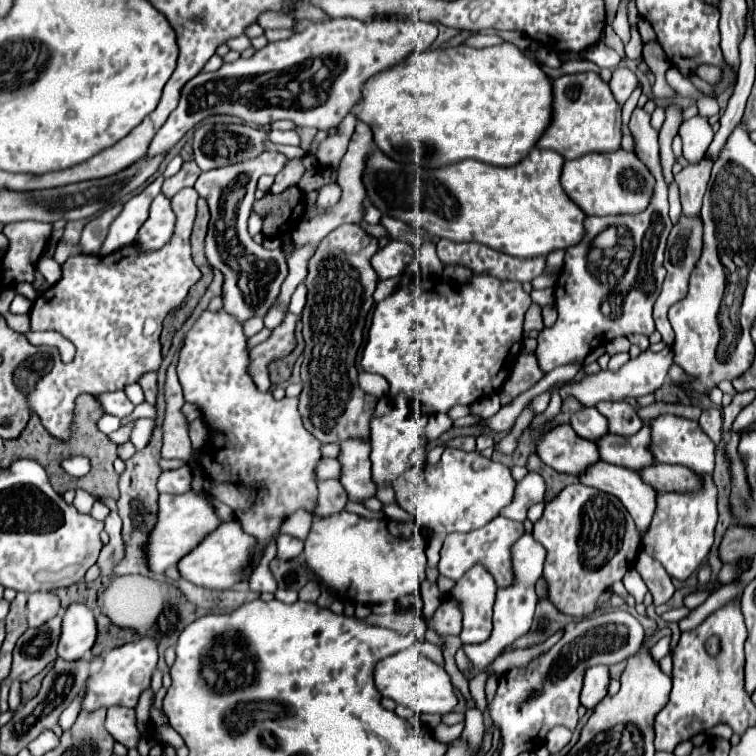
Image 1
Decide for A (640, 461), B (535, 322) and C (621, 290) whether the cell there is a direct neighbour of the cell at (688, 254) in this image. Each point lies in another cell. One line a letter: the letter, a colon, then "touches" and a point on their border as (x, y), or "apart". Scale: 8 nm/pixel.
A: apart
B: apart
C: touches (663, 280)

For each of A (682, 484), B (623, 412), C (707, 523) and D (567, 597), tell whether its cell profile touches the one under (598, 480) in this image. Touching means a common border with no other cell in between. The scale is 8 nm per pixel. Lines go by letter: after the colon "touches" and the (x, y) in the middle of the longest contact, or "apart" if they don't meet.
A: touches (646, 482)
B: apart
C: touches (653, 514)
D: touches (608, 494)

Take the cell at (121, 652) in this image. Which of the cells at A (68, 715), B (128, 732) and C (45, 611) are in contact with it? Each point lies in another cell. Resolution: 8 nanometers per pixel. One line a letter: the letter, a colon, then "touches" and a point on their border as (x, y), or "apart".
A: touches (81, 698)
B: touches (120, 705)
C: apart

